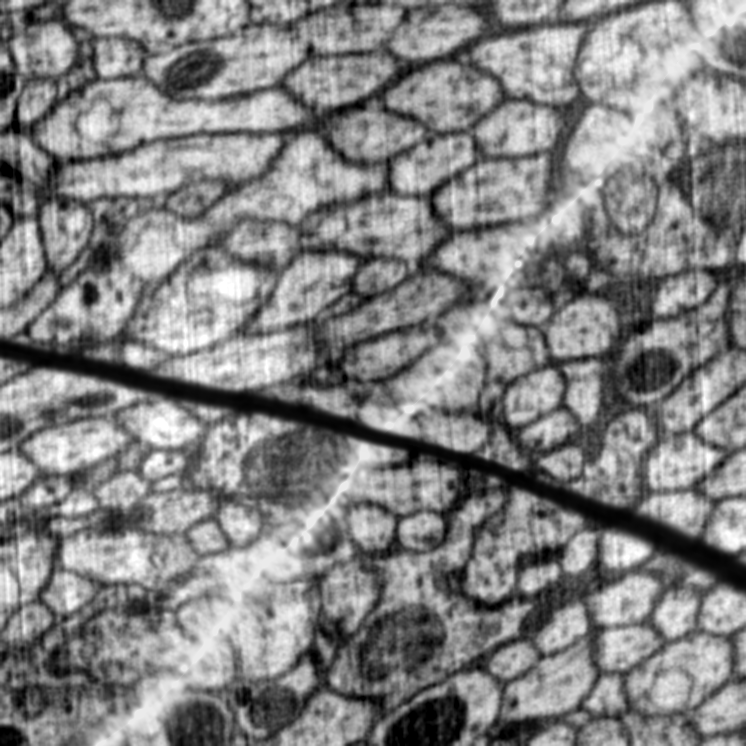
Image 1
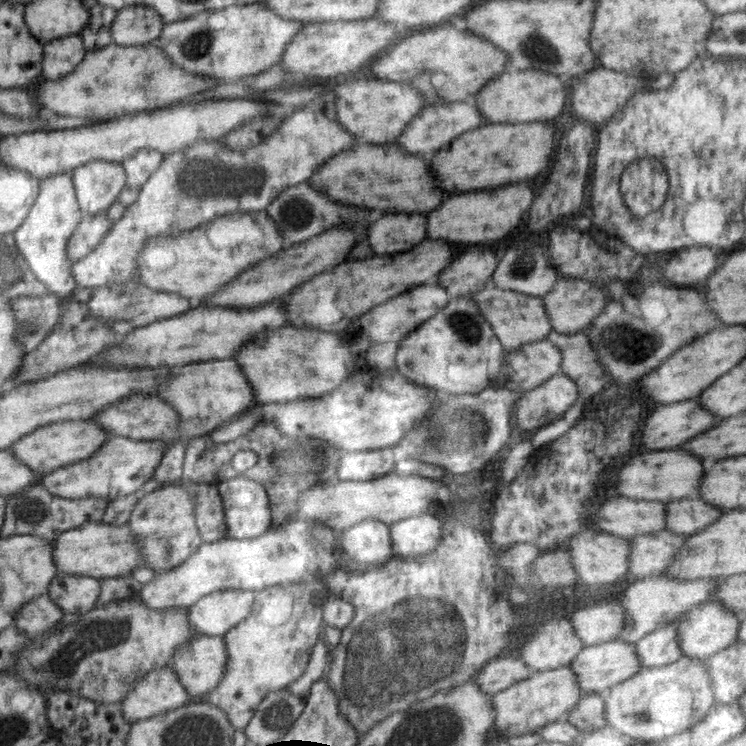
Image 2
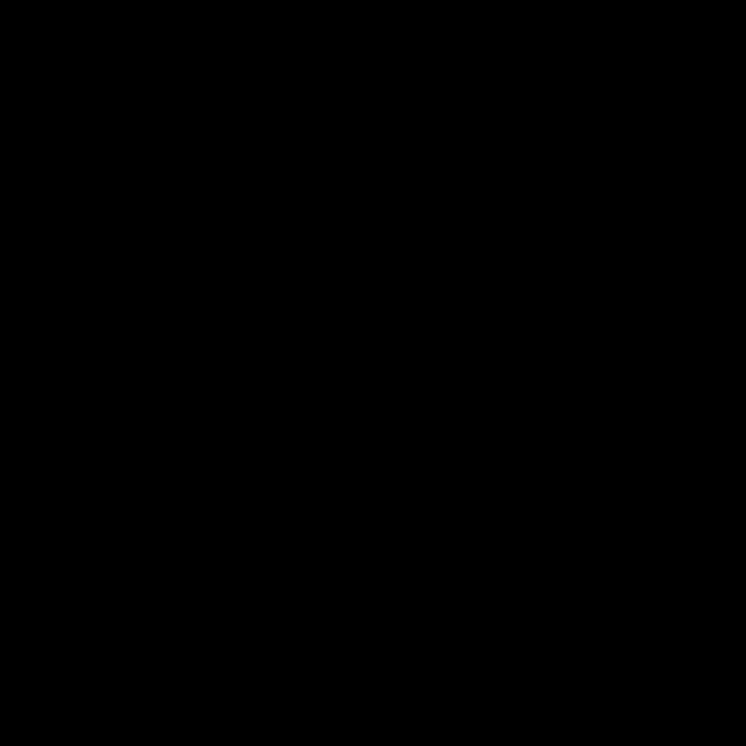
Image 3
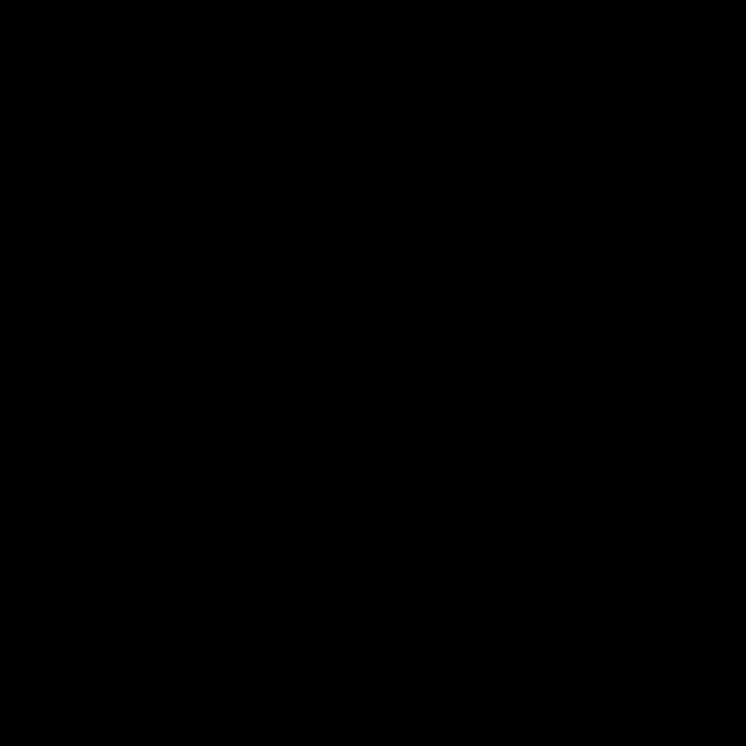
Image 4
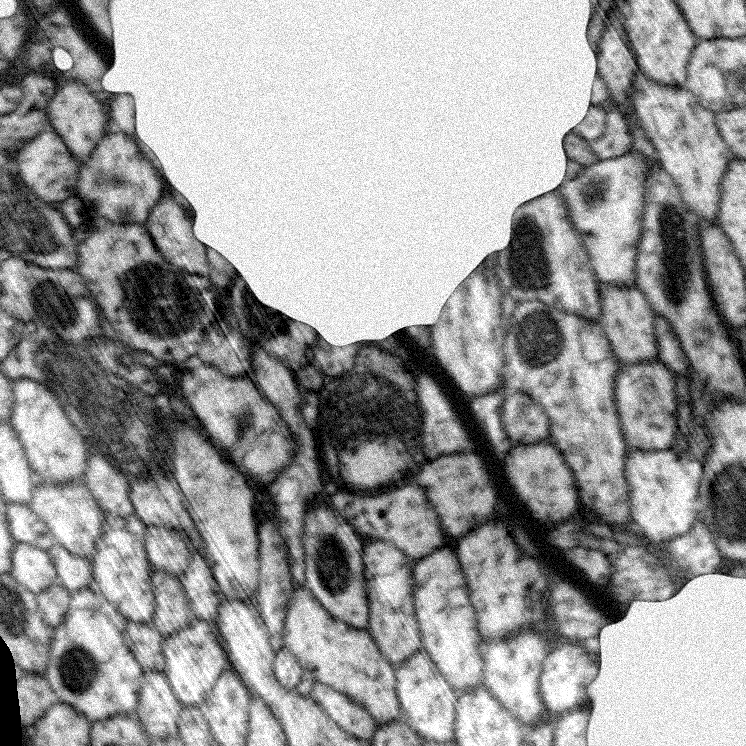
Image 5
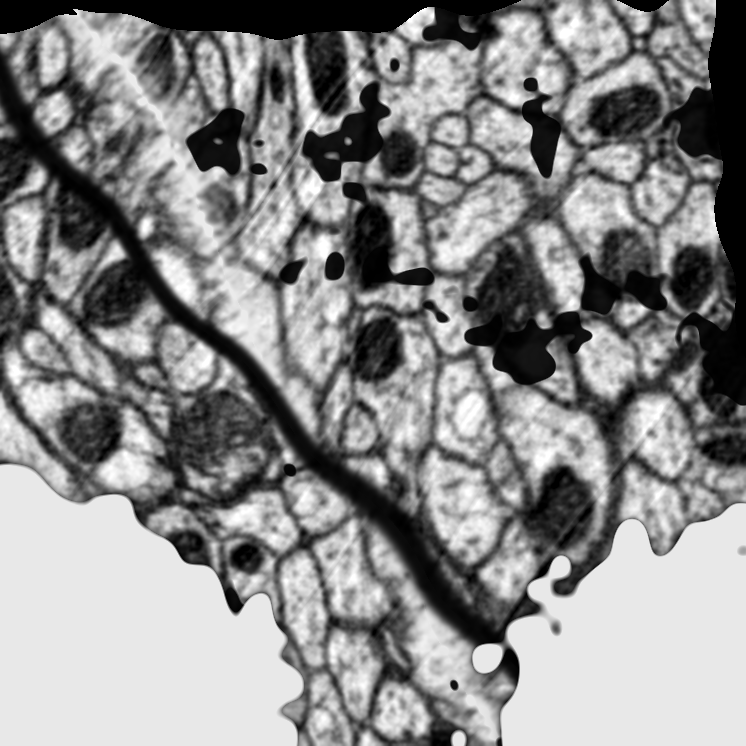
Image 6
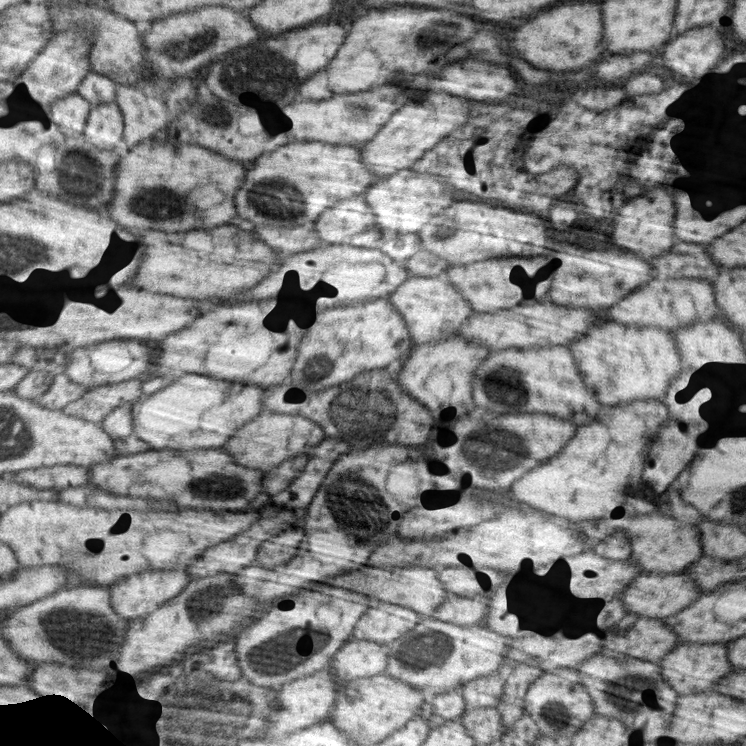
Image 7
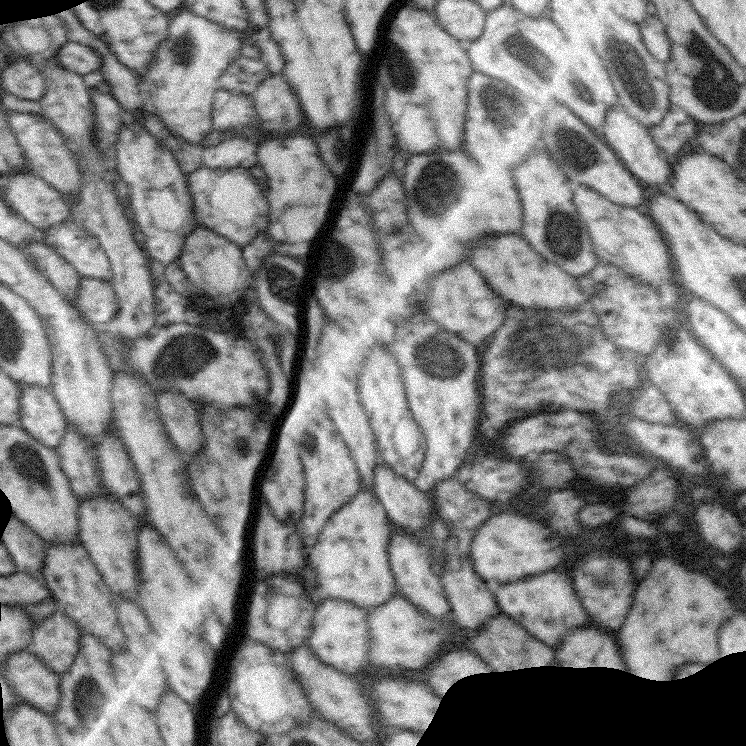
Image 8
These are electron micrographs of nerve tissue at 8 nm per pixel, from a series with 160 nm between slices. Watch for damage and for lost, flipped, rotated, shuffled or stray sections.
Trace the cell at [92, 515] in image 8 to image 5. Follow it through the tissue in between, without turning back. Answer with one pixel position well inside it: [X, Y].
[192, 659]

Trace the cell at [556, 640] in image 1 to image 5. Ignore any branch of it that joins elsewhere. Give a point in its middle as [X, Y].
[169, 551]

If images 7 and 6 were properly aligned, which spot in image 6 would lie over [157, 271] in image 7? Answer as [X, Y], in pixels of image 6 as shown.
[314, 208]

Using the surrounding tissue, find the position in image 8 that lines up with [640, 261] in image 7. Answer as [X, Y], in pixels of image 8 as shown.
[465, 576]

